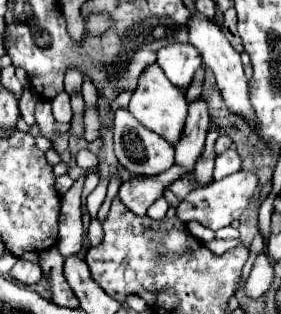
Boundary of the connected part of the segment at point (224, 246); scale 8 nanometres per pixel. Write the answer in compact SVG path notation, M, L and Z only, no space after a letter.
M213 239L209 243L205 243L206 247L210 249L216 255L222 255L230 248L233 248L233 239L231 240L221 240L221 239Z

